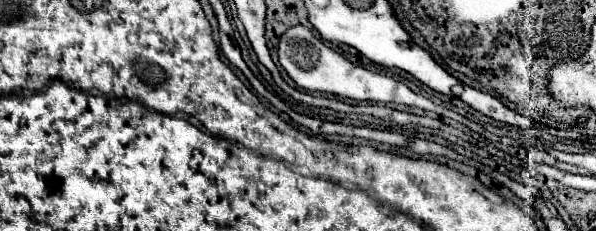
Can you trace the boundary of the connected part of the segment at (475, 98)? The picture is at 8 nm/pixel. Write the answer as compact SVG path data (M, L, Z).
M464 86L464 90L458 90L456 96L460 100L464 100L466 104L470 104L472 108L476 108L478 112L482 112L482 114L494 118L494 120L500 120L500 122L506 122L506 124L512 124L512 126L522 126L522 128L532 126L532 120L528 120L526 116L506 108L498 98L494 98L494 96L486 94L486 92Z

